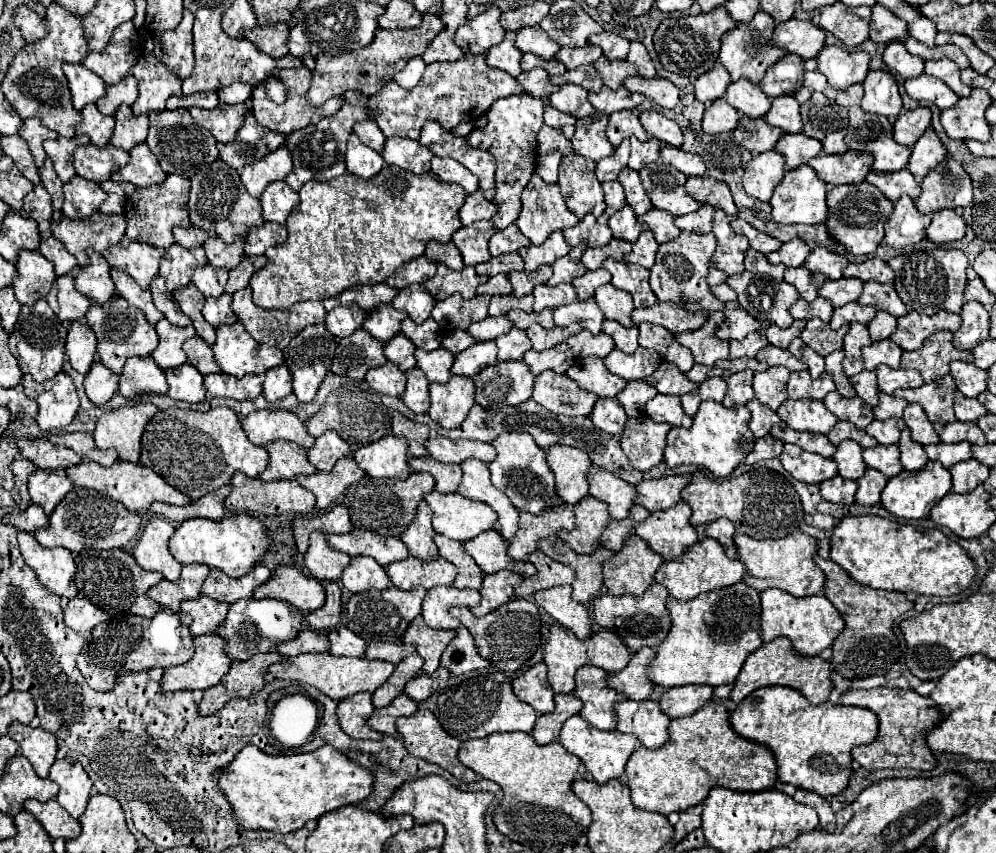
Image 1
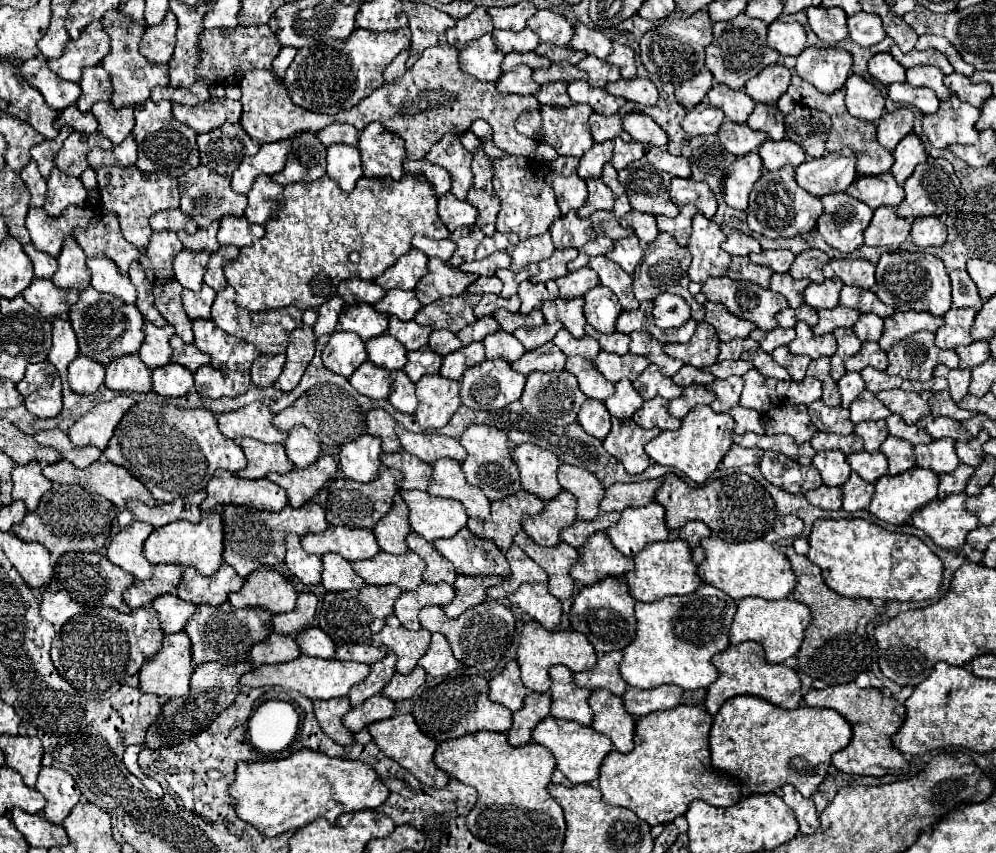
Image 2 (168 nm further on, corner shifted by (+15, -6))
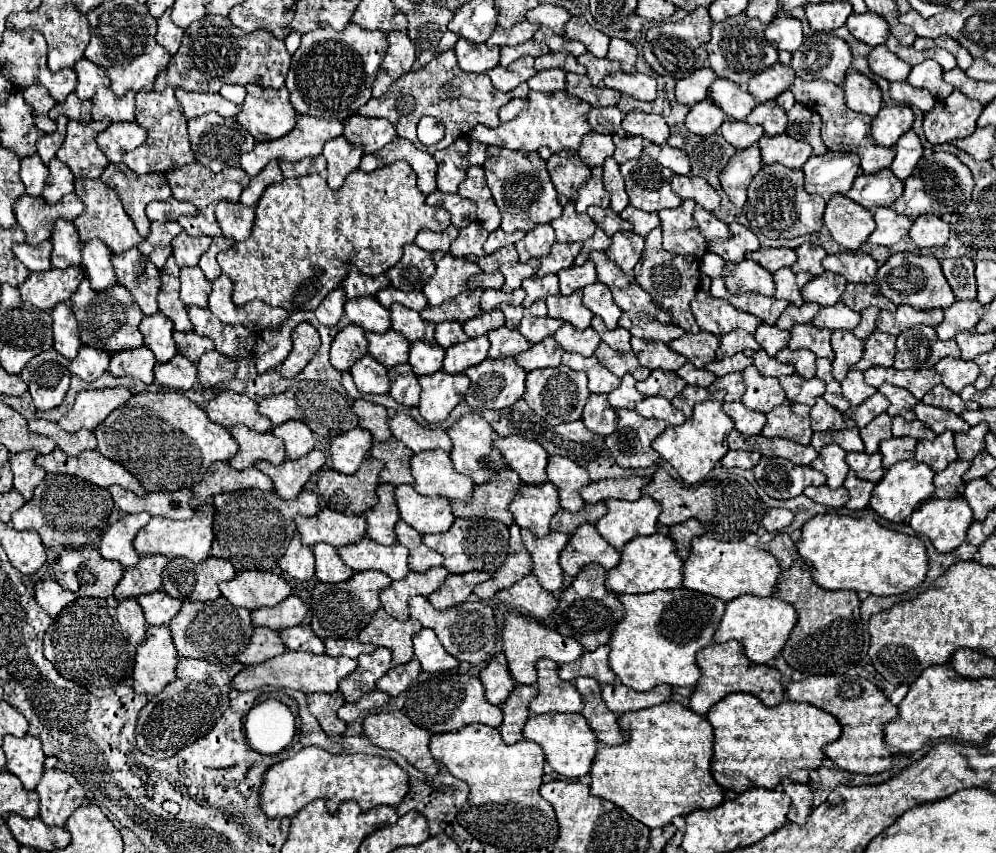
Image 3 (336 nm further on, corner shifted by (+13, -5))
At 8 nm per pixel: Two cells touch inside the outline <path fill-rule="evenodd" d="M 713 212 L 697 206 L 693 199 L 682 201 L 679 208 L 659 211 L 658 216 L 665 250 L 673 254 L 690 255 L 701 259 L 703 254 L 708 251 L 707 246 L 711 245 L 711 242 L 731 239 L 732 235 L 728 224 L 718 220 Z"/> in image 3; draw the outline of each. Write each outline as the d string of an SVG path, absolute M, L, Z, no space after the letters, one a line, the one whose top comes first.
M687 199L682 201L679 208L664 209L658 212L663 246L667 252L701 259L708 251L694 218L696 207L695 200Z
M697 206L694 209L694 218L698 225L699 233L704 238L706 245L711 245L711 242L716 240L728 240L732 238L728 224L724 224L715 217L714 211L707 211L704 208Z

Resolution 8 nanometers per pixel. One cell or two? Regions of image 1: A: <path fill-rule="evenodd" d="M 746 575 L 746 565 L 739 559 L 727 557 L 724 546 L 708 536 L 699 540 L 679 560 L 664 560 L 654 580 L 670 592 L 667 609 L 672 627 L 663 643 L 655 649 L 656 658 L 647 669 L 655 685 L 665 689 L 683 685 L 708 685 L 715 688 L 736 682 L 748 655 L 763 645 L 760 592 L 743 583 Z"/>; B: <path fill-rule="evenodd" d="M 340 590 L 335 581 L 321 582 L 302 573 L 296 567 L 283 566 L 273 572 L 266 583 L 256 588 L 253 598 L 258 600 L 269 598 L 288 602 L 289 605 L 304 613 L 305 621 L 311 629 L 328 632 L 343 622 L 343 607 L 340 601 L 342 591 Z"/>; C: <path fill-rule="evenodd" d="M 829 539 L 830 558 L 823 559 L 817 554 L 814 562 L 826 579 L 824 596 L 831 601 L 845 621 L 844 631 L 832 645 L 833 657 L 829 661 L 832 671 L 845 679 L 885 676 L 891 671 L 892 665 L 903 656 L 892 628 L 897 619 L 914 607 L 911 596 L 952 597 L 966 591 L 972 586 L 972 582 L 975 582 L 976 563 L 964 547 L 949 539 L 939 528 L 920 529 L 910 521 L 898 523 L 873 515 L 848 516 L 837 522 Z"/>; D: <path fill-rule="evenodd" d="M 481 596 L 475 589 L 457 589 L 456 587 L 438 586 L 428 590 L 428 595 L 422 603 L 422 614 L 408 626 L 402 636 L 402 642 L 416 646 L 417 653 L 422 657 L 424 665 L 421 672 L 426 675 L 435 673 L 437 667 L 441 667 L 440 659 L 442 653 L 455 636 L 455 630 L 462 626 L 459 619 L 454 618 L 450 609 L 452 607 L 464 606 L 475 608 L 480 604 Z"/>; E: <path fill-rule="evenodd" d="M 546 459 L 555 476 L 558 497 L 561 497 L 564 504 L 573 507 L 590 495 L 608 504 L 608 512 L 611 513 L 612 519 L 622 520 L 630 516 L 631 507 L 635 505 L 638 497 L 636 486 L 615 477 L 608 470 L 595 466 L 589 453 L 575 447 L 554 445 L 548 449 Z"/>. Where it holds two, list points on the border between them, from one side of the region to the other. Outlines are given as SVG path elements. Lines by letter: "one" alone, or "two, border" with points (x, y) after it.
A: two, border (742, 582), (712, 589), (687, 600), (671, 598)
B: two, border (323, 582), (325, 601), (317, 609), (304, 613)
C: two, border (829, 559), (839, 564), (860, 584), (866, 584), (877, 589), (897, 590), (910, 596)
D: two, border (421, 616), (433, 628), (454, 630)
E: two, border (594, 465), (587, 473), (589, 494)

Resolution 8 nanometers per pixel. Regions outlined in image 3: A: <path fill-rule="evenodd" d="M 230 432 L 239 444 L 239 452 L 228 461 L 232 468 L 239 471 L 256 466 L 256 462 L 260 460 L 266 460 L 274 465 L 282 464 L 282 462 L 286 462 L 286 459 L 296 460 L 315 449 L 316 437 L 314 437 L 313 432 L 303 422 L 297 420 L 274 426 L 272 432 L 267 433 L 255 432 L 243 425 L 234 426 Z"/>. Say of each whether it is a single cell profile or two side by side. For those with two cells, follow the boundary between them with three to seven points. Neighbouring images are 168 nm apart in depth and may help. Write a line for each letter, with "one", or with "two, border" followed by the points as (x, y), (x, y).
A: two, border (271, 432), (283, 443), (286, 458)

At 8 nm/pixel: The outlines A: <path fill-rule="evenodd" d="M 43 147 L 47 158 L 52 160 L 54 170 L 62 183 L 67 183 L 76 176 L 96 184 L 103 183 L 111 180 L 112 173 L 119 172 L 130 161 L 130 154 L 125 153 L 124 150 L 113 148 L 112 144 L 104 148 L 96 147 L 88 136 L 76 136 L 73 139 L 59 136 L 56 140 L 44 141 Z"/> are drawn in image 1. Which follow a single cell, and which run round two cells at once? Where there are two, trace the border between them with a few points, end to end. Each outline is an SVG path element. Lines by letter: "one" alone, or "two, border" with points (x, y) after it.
A: two, border (90, 143), (80, 145), (73, 152), (72, 164), (76, 175)

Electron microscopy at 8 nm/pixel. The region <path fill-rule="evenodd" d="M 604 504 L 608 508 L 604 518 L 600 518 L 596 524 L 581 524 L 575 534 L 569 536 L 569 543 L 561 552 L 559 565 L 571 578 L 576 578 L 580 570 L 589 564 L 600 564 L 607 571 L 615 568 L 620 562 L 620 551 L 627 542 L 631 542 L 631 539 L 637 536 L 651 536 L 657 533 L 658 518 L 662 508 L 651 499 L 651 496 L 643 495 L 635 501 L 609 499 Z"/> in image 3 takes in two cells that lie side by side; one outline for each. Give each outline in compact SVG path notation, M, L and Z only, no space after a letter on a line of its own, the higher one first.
M643 495L635 501L609 499L604 504L608 508L607 514L594 525L603 539L617 550L621 551L637 536L657 533L662 508L651 496Z
M586 523L569 536L558 562L567 576L576 578L584 566L600 564L608 571L619 565L620 558L620 550L608 544L594 524Z

